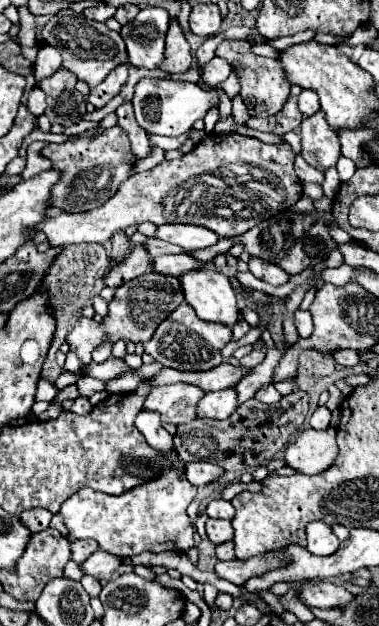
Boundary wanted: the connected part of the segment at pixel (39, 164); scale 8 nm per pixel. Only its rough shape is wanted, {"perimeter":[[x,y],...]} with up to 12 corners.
{"perimeter":[[40,142],[28,146],[26,168],[20,176],[32,176],[48,170],[52,160],[40,156]]}

